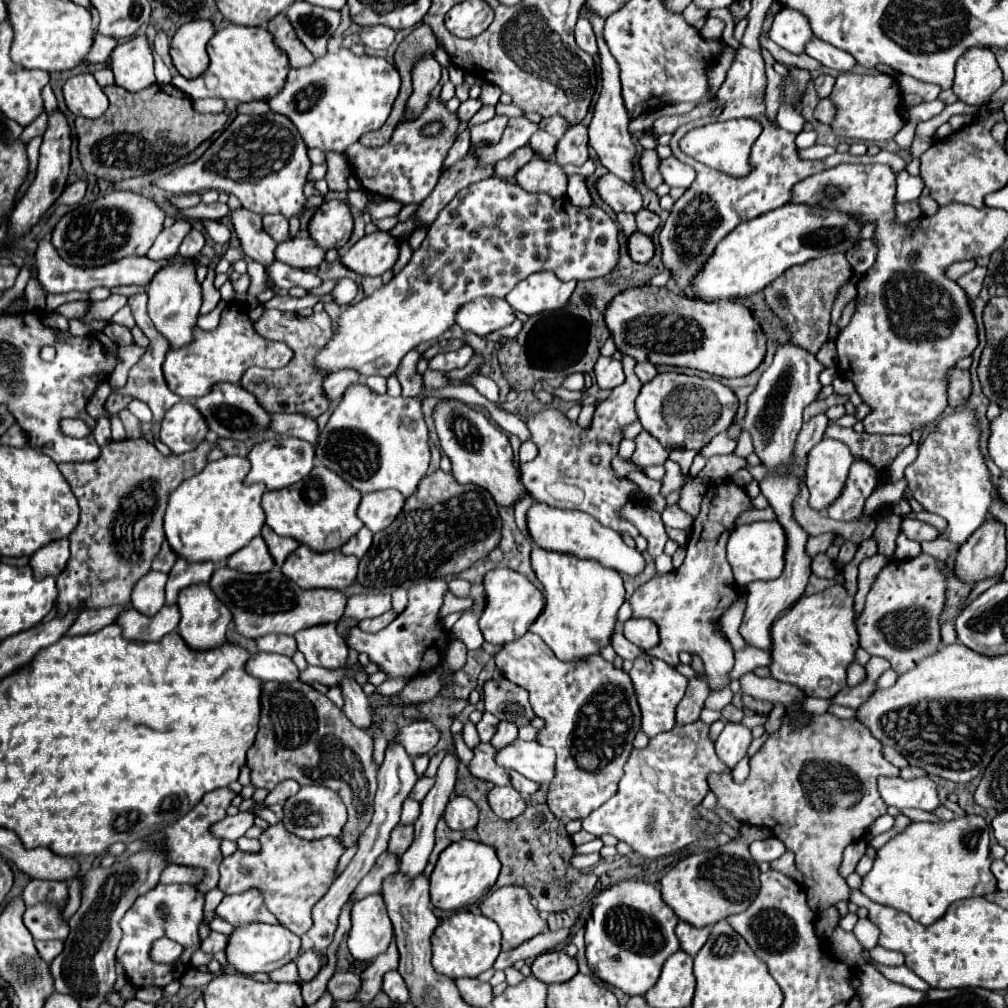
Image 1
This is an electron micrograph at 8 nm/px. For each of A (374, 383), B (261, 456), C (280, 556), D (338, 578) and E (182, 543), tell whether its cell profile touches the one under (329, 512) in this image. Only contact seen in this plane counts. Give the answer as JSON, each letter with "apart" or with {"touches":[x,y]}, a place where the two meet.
{"A":"apart","B":{"touches":[294,482]},"C":{"touches":[280,534]},"D":{"touches":[318,551]},"E":{"touches":[262,508]}}

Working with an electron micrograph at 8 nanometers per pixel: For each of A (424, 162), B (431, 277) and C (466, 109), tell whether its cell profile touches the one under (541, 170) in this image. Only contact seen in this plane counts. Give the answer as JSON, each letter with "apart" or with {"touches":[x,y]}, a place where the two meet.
{"A":"apart","B":{"touches":[536,192]},"C":"apart"}

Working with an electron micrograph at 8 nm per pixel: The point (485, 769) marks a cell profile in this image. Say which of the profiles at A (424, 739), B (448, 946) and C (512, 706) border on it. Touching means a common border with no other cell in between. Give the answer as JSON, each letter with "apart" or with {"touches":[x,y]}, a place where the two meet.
{"A":"apart","B":"apart","C":"apart"}

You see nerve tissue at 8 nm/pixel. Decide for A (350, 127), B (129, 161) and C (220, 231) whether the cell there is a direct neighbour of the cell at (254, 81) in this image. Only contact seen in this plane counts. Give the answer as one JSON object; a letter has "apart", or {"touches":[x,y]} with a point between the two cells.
{"A":{"touches":[283,86]},"B":{"touches":[181,91]},"C":"apart"}

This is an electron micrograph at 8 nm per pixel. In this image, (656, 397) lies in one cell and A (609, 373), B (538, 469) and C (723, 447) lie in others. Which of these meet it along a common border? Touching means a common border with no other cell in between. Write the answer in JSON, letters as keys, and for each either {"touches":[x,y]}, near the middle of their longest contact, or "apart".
{"A":"apart","B":{"touches":[635,401]},"C":{"touches":[711,439]}}

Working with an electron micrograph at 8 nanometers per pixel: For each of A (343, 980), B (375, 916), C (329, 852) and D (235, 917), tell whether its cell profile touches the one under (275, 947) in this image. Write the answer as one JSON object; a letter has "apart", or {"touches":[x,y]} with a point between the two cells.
{"A":"apart","B":"apart","C":{"touches":[289,929]},"D":{"touches":[256,921]}}

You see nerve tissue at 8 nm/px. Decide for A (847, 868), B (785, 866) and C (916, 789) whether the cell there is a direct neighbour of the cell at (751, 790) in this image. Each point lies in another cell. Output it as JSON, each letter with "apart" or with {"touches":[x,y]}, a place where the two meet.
{"A":{"touches":[842,857]},"B":{"touches":[796,866]},"C":{"touches":[878,788]}}

